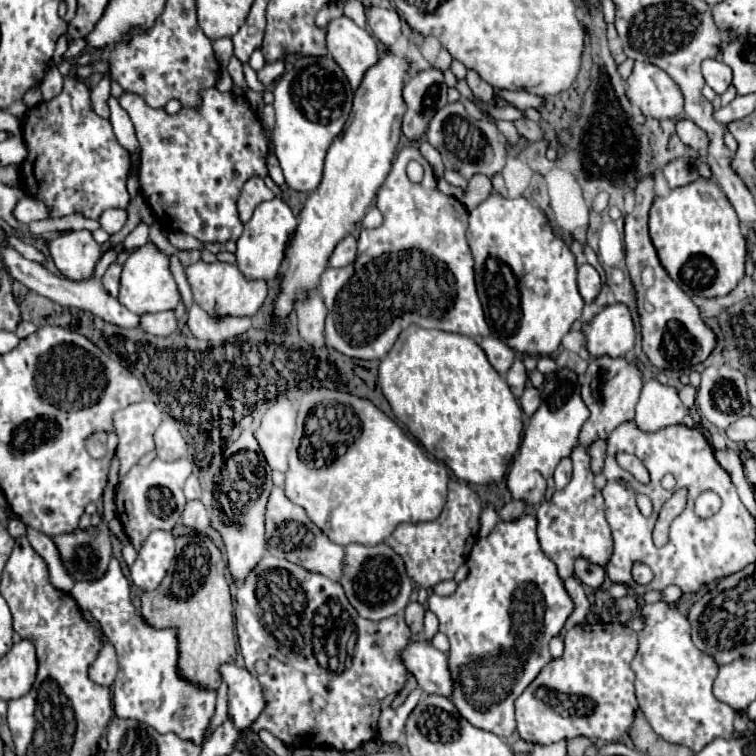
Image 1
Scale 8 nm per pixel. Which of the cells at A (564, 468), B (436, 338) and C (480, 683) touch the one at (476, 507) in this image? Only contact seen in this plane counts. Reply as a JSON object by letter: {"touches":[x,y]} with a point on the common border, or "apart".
{"A":"apart","B":{"touches":[463,481]},"C":{"touches":[471,550]}}

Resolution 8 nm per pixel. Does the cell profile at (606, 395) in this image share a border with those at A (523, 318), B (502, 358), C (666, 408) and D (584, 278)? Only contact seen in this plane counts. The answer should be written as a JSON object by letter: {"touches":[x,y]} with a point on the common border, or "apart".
{"A":"apart","B":"apart","C":{"touches":[638,399]},"D":"apart"}

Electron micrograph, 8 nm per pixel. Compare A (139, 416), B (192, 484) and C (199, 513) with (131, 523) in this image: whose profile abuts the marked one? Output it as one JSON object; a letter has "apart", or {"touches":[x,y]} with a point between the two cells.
{"A":{"touches":[132,466]},"B":{"touches":[184,485]},"C":{"touches":[183,510]}}

